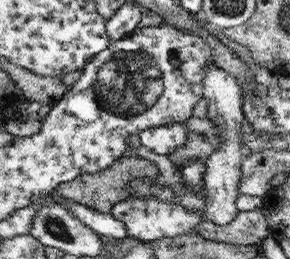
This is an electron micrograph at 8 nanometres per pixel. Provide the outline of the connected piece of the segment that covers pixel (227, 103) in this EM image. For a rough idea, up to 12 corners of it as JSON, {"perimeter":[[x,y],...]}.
{"perimeter":[[206,67],[207,118],[221,144],[207,157],[203,218],[227,226],[239,210],[243,89]]}

